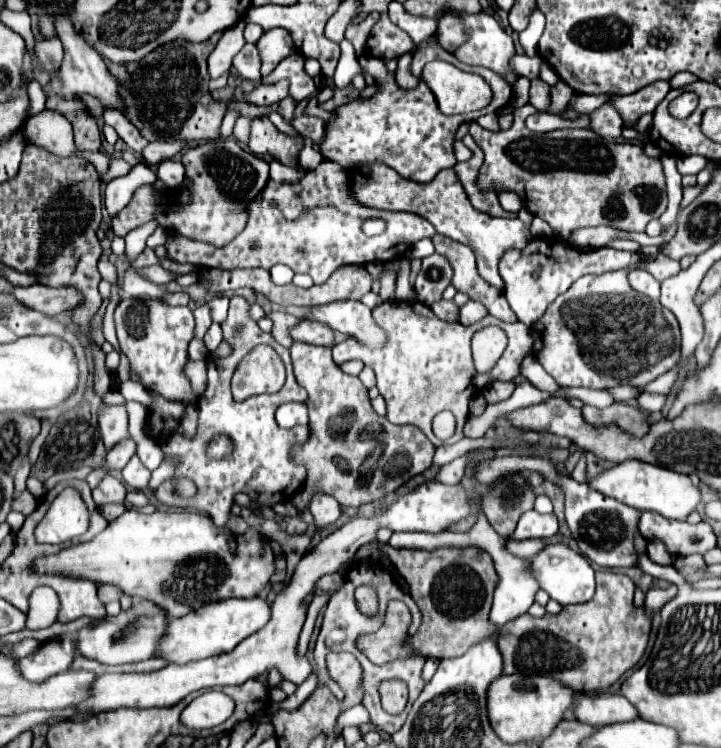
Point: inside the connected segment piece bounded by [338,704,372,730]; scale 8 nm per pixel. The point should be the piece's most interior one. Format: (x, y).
(357, 715)

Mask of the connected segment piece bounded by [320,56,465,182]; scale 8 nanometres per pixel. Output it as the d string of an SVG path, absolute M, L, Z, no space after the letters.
M360 56L358 62L374 78L378 90L368 100L358 98L336 110L336 118L326 124L326 140L320 148L322 156L342 168L384 162L402 178L414 182L430 182L440 170L454 167L457 163L453 149L455 134L464 119L460 115L440 114L434 94L424 80L414 90L404 92L394 86L394 76L388 74L382 60Z

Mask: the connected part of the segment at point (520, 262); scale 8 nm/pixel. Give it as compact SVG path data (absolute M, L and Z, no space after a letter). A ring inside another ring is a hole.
M534 238L522 250L510 248L504 252L500 260L500 276L504 278L504 284L506 284L504 296L510 308L514 310L520 322L524 322L526 326L532 326L546 312L546 306L556 296L564 294L570 288L570 284L574 284L574 280L578 280L580 276L586 276L586 274L596 276L596 274L606 274L620 268L640 268L642 262L644 260L638 252L620 252L612 248L598 248L598 250L584 252L556 238L550 238L550 240ZM536 270L538 270L538 280L534 280Z

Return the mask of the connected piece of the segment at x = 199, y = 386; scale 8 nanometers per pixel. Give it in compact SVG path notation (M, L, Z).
M190 360L188 364L186 364L186 376L190 378L190 382L192 382L192 390L196 392L196 394L204 394L204 390L206 390L206 384L208 384L208 378L206 378L206 362L204 360L200 360L200 362L194 362L194 360Z

